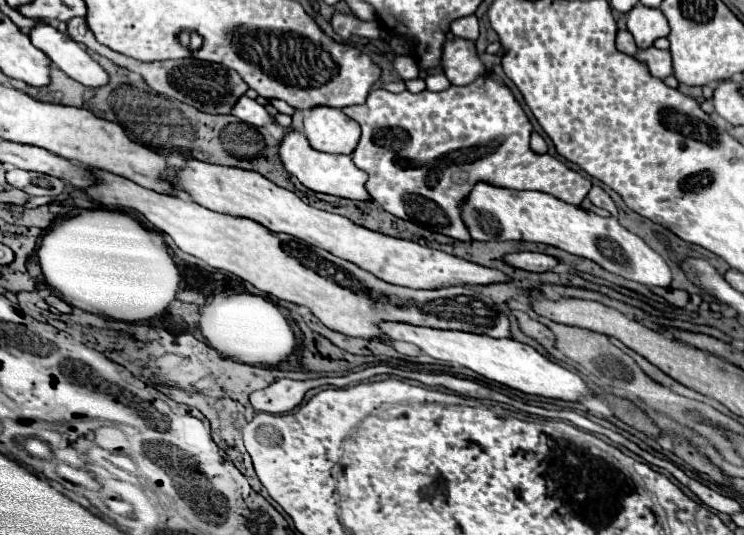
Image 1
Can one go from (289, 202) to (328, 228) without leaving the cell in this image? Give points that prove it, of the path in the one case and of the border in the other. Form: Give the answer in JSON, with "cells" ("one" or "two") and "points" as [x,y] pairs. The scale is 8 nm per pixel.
{"cells":"one","points":[[309,219]]}

